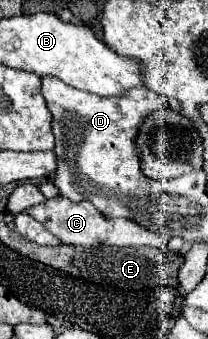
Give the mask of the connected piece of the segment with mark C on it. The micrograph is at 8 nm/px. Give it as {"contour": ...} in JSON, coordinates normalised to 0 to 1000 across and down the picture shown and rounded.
{"contour":[[[279,578],[279,584],[221,590],[212,602],[154,608],[144,619],[125,619],[125,631],[154,637],[163,649],[183,649],[221,678],[240,678],[308,720],[356,720],[356,726],[510,720],[510,726],[654,726],[654,732],[779,732],[779,737],[798,732],[808,743],[822,743],[803,726],[808,696],[702,678],[692,667],[673,667],[663,655],[615,649],[615,643],[500,643],[433,590],[346,596],[308,578]]]}

